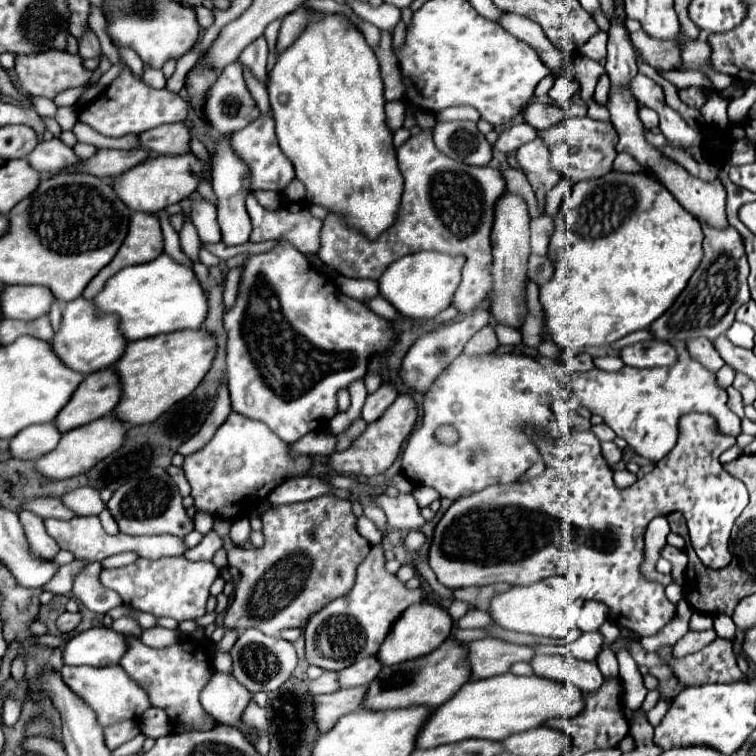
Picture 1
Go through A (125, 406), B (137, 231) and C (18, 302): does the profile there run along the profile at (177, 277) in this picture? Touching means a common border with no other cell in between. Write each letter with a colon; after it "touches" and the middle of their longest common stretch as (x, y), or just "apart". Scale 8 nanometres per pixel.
A: touches (164, 333)
B: touches (123, 268)
C: apart

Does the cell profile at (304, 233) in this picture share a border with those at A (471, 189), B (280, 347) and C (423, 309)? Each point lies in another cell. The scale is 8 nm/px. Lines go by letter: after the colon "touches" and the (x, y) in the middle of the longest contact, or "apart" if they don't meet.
A: touches (318, 237)
B: touches (292, 245)
C: apart

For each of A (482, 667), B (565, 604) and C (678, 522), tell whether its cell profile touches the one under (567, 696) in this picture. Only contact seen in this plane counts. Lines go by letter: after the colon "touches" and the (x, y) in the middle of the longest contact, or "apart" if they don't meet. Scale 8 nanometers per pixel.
A: touches (490, 676)
B: apart
C: apart

